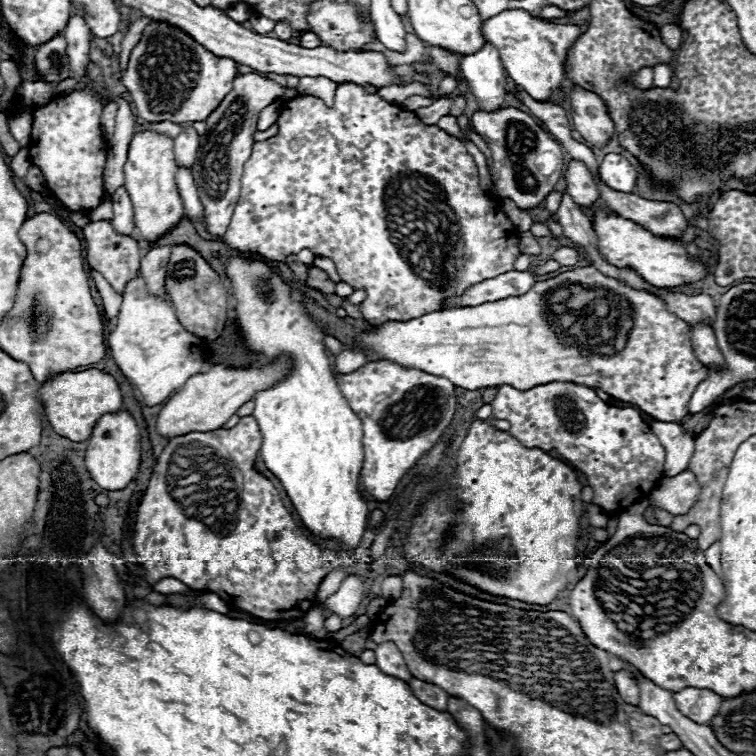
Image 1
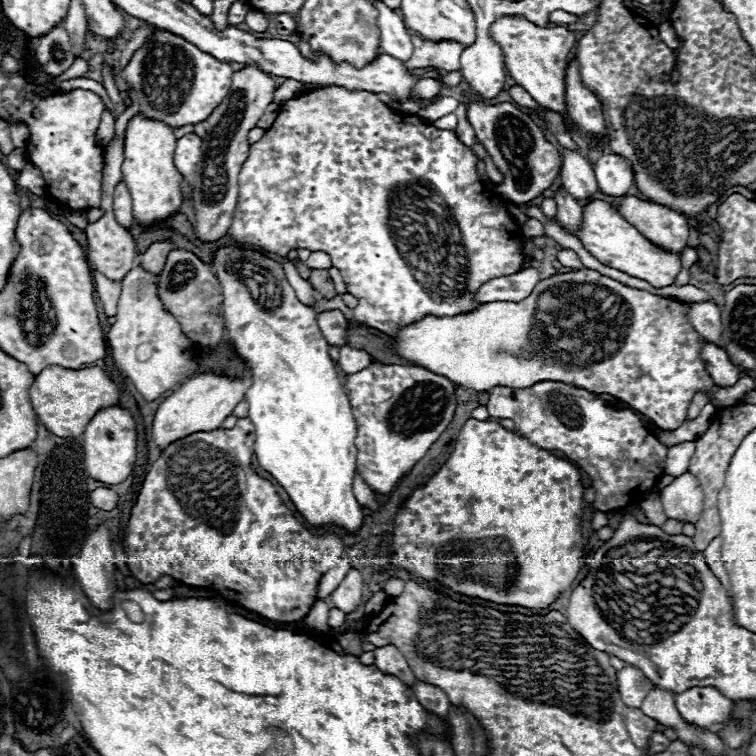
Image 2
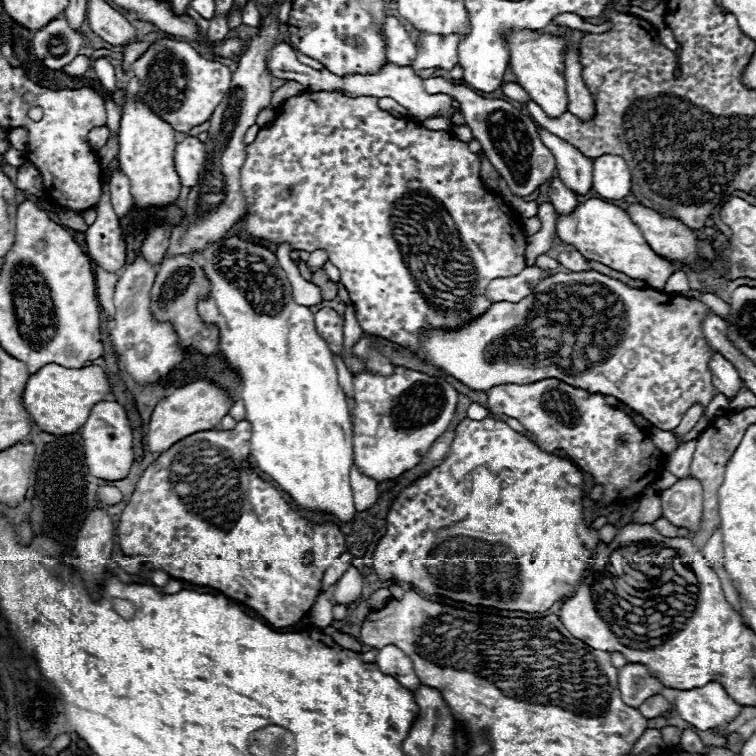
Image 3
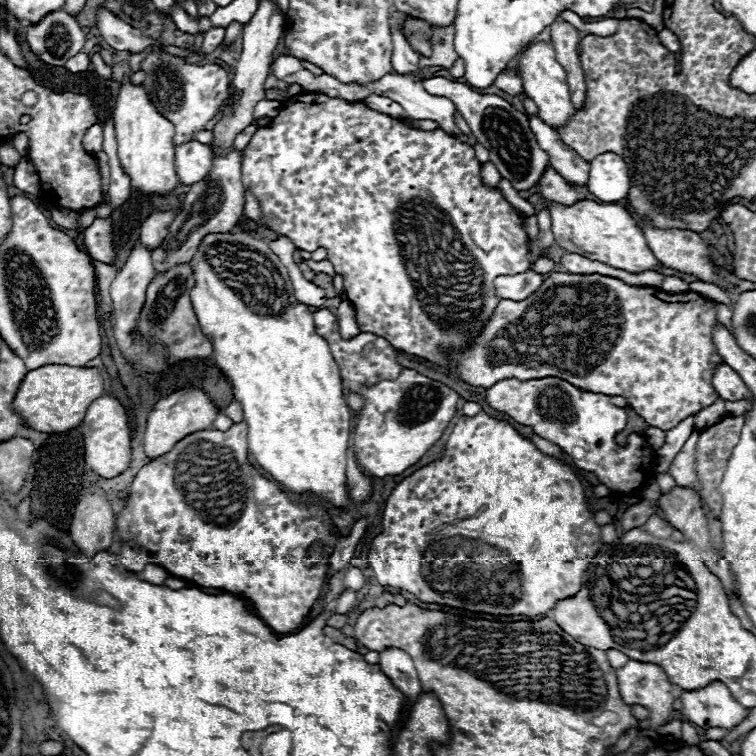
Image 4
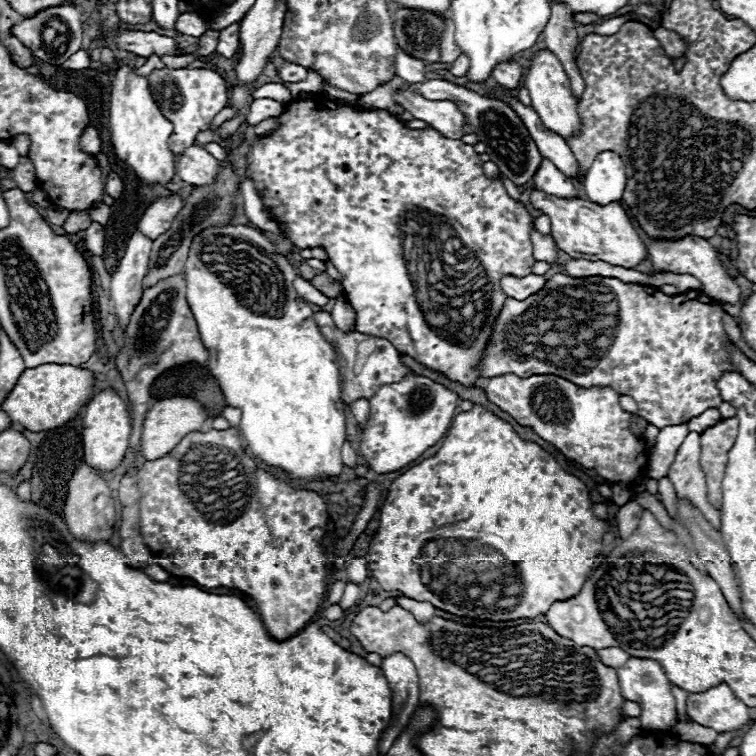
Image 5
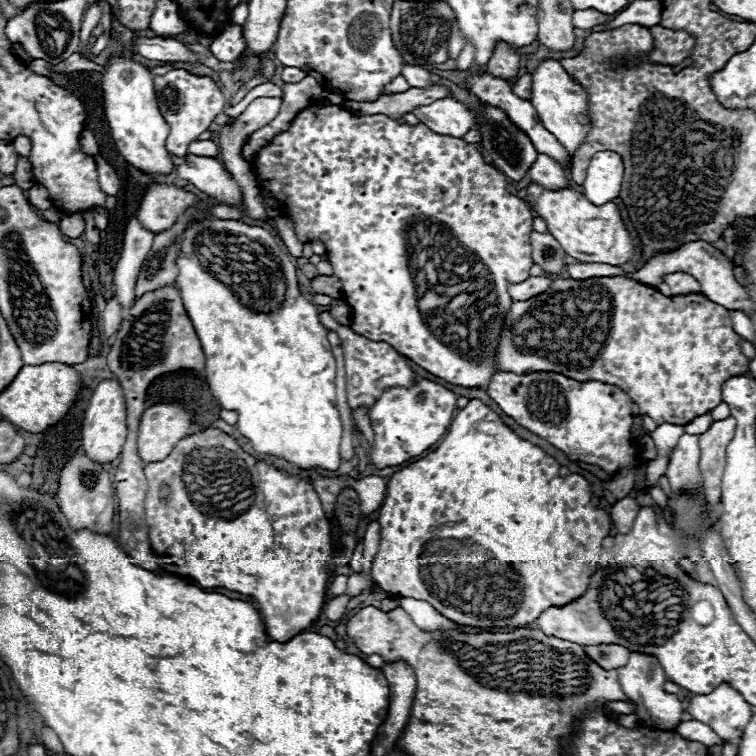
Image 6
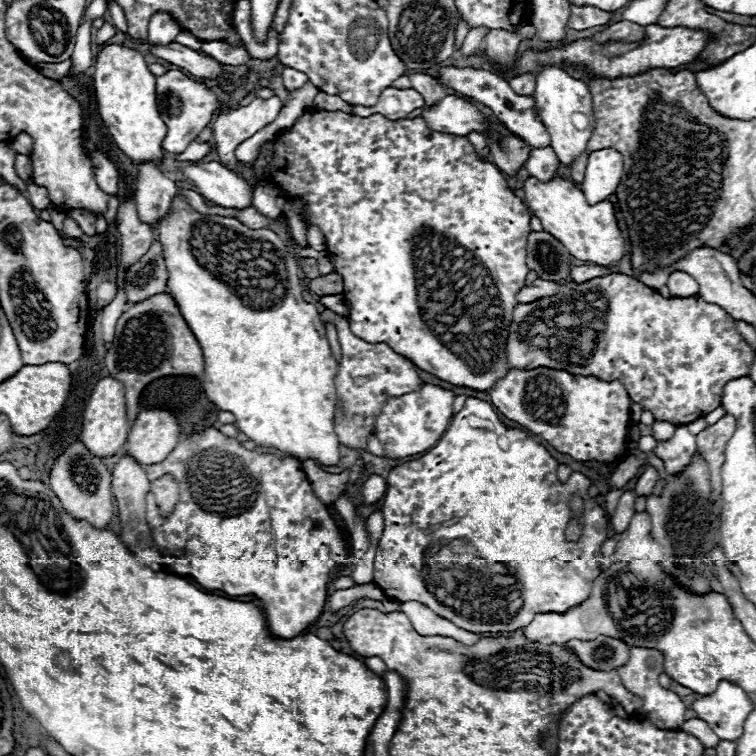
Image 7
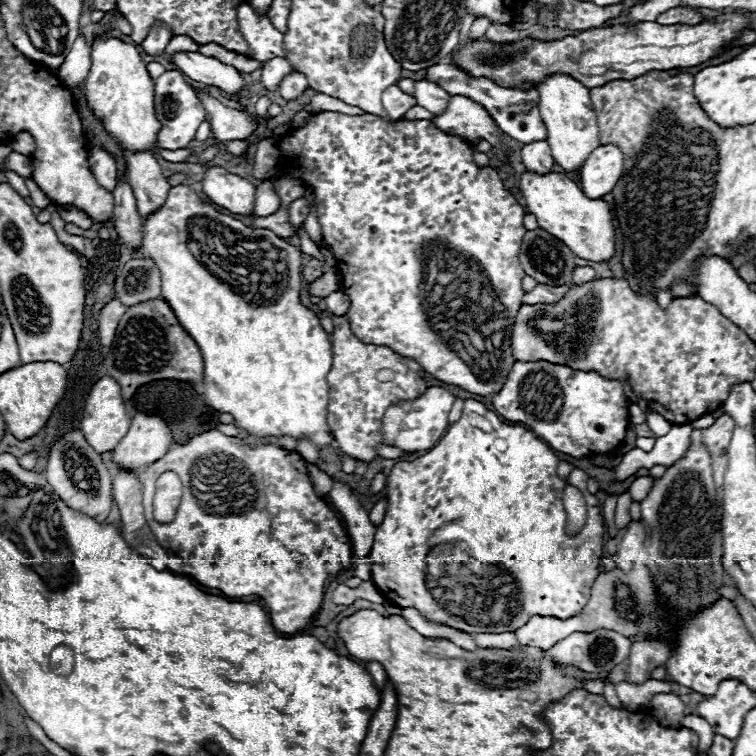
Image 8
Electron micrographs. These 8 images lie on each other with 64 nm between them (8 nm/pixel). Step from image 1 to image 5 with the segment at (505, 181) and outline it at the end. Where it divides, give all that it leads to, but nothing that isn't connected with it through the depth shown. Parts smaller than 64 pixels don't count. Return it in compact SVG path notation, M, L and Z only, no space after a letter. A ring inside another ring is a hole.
M428 80L428 82L420 84L416 88L416 92L420 92L426 100L452 100L452 102L456 102L458 108L466 114L472 130L480 136L480 142L484 142L486 152L488 152L490 160L498 166L500 174L504 178L512 180L516 186L522 186L528 180L532 180L532 176L538 170L538 164L542 160L542 154L538 152L538 148L536 148L534 140L530 138L526 126L512 112L512 108L508 108L500 100L480 96L472 90L466 90L464 86L458 86L458 84L452 84L446 80Z

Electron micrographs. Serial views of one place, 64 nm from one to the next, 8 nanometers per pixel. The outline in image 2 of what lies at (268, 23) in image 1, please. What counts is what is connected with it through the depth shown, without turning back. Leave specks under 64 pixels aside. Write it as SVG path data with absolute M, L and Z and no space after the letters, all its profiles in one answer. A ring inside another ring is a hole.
M250 10L250 12L246 14L244 22L248 24L250 30L256 30L256 32L264 32L264 30L268 28L268 20L266 20L264 14L258 12L258 10Z

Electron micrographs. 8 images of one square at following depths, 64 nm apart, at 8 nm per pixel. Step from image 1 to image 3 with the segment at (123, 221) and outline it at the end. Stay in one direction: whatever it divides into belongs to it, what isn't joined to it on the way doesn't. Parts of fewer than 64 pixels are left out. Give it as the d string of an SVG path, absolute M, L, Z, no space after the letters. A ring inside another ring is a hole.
M114 168L110 176L110 202L118 216L124 216L132 206L130 180L126 178L124 172L120 172L120 168Z

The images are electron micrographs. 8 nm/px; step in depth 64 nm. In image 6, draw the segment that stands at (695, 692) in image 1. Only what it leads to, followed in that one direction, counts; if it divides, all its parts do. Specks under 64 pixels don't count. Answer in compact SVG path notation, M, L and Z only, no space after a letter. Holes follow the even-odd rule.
M722 682L710 694L694 696L688 704L688 712L694 720L708 724L722 740L736 740L752 716L752 706L740 692Z

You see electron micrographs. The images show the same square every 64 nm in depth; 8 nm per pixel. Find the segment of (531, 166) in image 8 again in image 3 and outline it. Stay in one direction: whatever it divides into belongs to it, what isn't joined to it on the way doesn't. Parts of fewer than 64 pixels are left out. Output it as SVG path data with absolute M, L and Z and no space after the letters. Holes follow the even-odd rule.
M556 174L552 176L552 180L548 180L548 196L556 212L560 214L570 214L570 210L578 206L578 196L570 188L566 188Z

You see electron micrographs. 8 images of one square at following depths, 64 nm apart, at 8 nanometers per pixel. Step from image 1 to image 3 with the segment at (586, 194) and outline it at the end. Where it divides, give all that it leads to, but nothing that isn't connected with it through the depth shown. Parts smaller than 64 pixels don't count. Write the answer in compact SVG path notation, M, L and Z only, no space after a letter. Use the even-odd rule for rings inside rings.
M538 126L538 132L544 146L552 148L552 154L556 156L556 172L562 182L576 194L586 194L592 188L592 160L546 128Z

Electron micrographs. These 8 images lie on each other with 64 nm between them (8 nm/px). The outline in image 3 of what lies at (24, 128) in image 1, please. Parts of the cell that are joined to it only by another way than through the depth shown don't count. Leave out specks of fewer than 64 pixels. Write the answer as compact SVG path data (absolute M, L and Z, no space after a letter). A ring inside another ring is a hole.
M14 128L10 134L8 134L8 142L20 150L20 152L26 152L26 144L28 144L28 132L24 128Z

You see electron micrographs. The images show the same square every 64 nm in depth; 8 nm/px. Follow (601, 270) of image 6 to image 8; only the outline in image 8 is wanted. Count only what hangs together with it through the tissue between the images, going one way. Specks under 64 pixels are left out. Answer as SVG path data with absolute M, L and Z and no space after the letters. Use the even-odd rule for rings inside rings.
M578 266L578 268L572 272L572 282L574 282L574 284L586 284L586 282L590 282L594 276L596 276L594 268L590 268L590 266Z

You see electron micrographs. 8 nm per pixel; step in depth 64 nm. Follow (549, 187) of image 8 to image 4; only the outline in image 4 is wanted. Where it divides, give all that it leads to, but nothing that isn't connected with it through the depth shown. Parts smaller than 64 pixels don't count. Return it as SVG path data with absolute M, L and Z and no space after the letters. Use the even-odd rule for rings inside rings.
M578 200L572 206L552 204L552 202L546 202L544 206L550 210L550 216L552 216L552 232L556 238L554 242L566 252L580 254L588 260L598 260L628 272L644 272L660 266L654 254L650 252L642 230L636 226L630 212L620 204Z

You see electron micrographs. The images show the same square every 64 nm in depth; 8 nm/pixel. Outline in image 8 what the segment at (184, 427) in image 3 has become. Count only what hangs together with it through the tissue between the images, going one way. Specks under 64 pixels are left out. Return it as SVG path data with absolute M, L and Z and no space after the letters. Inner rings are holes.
M136 414L128 428L128 434L110 452L112 462L130 472L138 472L144 466L156 462L172 446L172 436L166 422L160 416Z

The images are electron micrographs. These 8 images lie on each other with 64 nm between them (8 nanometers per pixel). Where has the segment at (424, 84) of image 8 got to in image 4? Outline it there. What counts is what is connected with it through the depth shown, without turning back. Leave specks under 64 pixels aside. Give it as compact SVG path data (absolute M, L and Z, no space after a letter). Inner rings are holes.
M392 28L392 66L396 72L400 72L402 76L414 74L418 76L420 70L420 56L410 48L410 44L404 40L404 36L400 34L400 30Z

